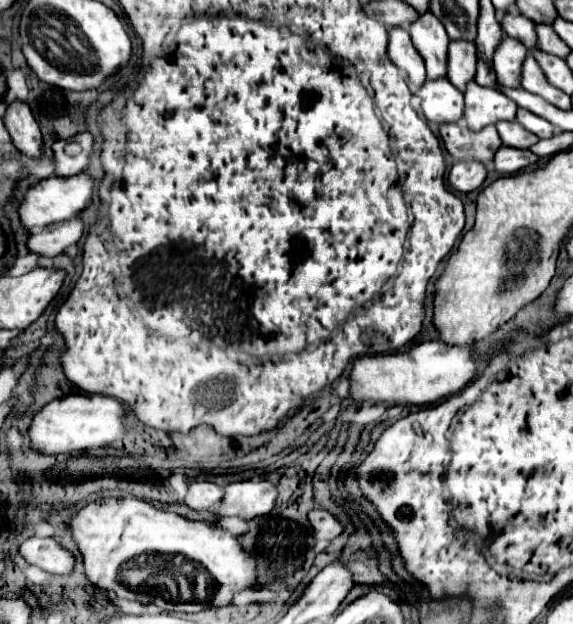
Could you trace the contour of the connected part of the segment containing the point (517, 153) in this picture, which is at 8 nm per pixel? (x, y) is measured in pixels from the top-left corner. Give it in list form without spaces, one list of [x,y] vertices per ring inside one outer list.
[[[501,147],[495,153],[493,165],[495,165],[495,171],[499,171],[501,175],[511,175],[511,173],[519,173],[527,167],[533,167],[537,161],[539,161],[539,157],[535,153],[531,153],[529,149]]]

